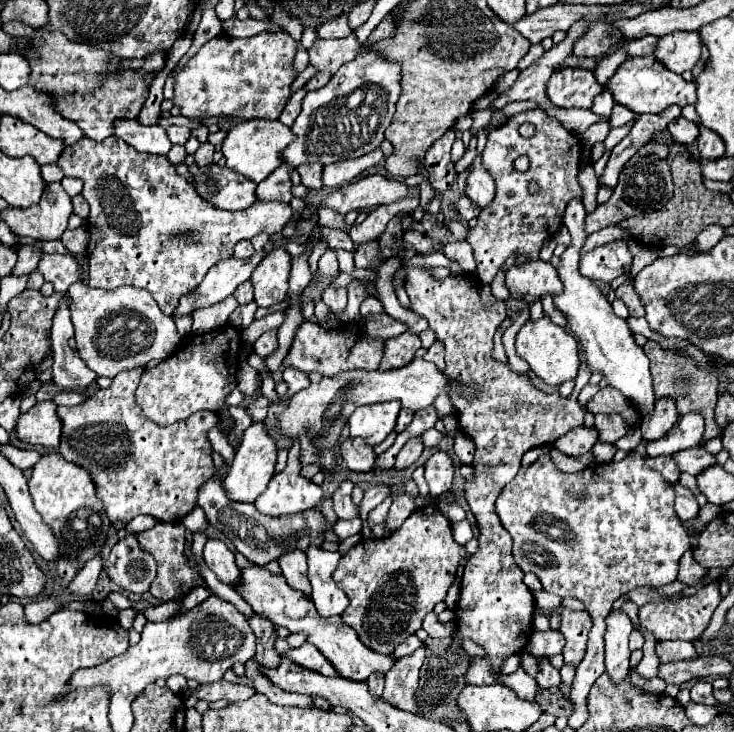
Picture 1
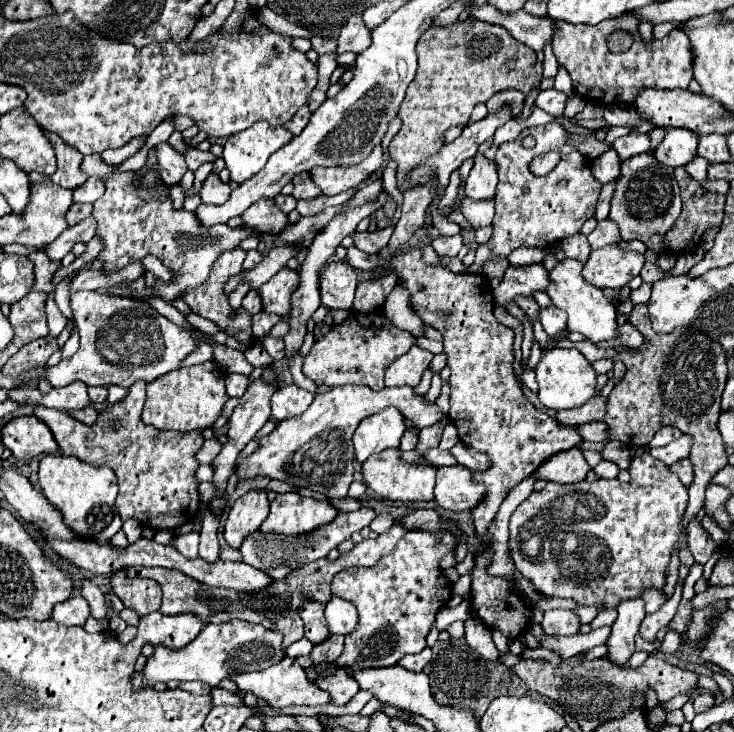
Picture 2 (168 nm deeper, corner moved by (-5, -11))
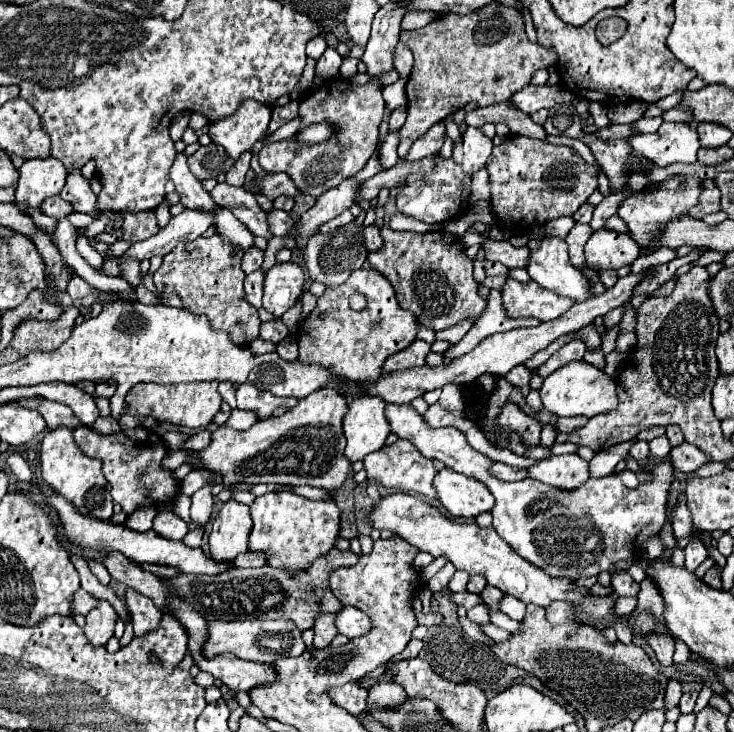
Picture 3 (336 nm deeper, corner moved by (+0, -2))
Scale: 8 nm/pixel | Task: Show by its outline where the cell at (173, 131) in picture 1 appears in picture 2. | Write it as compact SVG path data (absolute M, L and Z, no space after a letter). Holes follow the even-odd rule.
M189 148L187 154L185 154L185 162L187 162L187 166L189 166L191 172L195 172L201 164L205 164L205 162L215 162L215 160L217 160L217 158L215 158L211 152L201 152L201 150L197 150L197 148Z

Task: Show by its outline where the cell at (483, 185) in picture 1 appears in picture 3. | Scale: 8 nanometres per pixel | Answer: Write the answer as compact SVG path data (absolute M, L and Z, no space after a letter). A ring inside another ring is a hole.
M468 127L462 135L464 141L464 161L462 169L468 175L474 175L482 167L486 167L486 161L492 153L492 139L488 139L478 127Z

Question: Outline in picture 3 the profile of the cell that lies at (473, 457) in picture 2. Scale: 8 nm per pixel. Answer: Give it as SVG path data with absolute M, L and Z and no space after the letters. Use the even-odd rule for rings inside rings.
M492 461L490 467L488 467L490 475L502 479L502 481L520 481L520 479L526 479L528 473L526 469L520 469L520 467L510 467L506 463L500 463L500 461Z

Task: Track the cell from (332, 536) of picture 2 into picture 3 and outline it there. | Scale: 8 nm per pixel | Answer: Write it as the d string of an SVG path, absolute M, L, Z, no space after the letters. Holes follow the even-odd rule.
M248 551L248 553L242 553L234 559L236 567L264 567L268 563L268 555L260 555L256 551Z

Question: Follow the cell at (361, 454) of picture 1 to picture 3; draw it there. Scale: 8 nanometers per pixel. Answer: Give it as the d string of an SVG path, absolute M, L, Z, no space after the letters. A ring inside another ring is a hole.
M398 439L394 445L386 445L380 451L370 453L364 459L364 469L368 473L368 481L374 481L386 489L400 491L400 493L418 493L428 499L436 499L436 491L432 487L432 475L436 475L436 469L432 465L432 459L426 459L412 443Z

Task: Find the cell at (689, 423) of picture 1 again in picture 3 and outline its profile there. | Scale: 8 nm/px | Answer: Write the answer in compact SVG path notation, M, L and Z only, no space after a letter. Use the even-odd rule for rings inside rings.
M666 435L656 437L656 439L650 441L650 451L652 451L652 455L656 455L656 457L668 457L670 449L672 449L672 445L670 445L670 441L668 441Z

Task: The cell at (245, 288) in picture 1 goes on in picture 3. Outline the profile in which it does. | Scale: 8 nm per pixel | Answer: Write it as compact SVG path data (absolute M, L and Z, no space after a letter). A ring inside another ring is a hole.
M254 271L254 273L246 275L246 279L244 279L246 299L256 309L262 307L262 281L264 281L264 271Z

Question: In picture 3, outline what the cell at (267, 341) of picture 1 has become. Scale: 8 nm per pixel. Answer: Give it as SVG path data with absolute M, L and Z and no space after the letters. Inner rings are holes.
M280 319L262 323L262 327L260 327L260 339L264 339L264 341L280 343L286 335L288 335L288 329L284 327L284 323L280 323Z

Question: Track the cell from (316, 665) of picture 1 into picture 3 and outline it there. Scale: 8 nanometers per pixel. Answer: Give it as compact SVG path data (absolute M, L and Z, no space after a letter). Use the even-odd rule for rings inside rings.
M350 681L342 687L330 687L328 695L336 705L344 707L352 715L358 715L360 711L366 711L368 691L364 687L360 687L360 683L356 683L356 681Z

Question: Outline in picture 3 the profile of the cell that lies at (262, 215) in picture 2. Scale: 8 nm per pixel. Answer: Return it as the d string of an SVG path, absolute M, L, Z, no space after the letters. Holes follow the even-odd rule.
M272 209L272 211L266 213L266 217L268 217L268 227L270 227L270 233L272 233L272 235L282 237L284 231L290 231L290 229L292 229L292 223L294 223L294 221L290 219L290 215L288 215L286 211Z

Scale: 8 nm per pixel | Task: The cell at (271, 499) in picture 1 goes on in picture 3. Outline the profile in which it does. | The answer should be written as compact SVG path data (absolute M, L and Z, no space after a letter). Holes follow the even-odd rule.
M290 491L256 497L250 511L254 527L248 549L264 551L268 555L268 565L272 567L306 569L318 555L324 555L334 547L340 529L340 509L334 501L312 501Z

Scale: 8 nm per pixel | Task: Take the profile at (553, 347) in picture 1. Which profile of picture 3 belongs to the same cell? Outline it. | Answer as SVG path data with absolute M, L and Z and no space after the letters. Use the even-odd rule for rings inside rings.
M570 361L560 369L556 369L554 373L550 373L540 387L540 397L544 409L560 417L572 417L572 415L594 417L598 413L612 411L618 405L616 381L586 361Z

